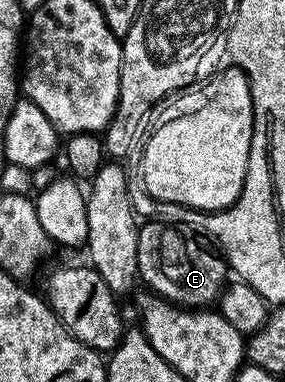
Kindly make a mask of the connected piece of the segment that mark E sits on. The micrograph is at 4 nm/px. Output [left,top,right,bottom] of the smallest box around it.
[137,220,227,311]

